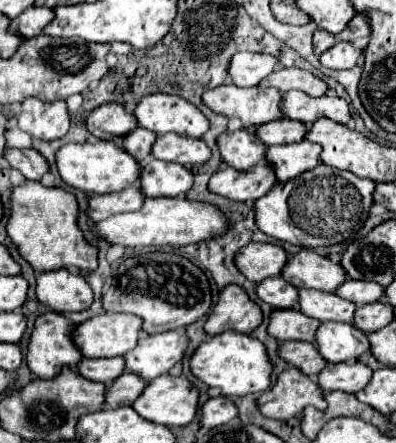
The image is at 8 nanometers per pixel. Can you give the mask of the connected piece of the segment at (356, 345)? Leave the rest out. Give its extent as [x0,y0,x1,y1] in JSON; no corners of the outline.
[315,322,369,362]

